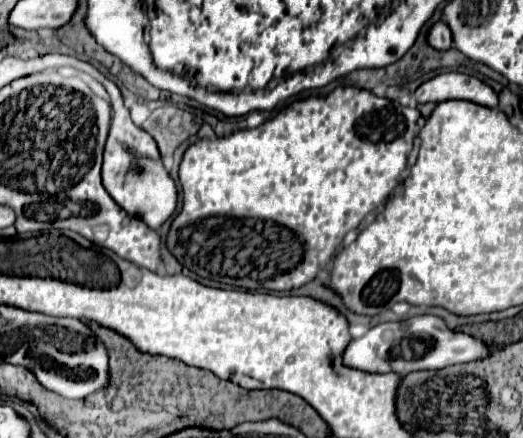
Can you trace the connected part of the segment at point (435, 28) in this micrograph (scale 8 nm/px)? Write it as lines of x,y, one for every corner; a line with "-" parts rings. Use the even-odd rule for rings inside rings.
435,22
431,28
429,28
429,32
427,32
427,42
429,42
429,46
433,46
433,48
437,48
437,50
447,50
447,48
451,48
451,32
449,32
449,26
445,24
445,22

